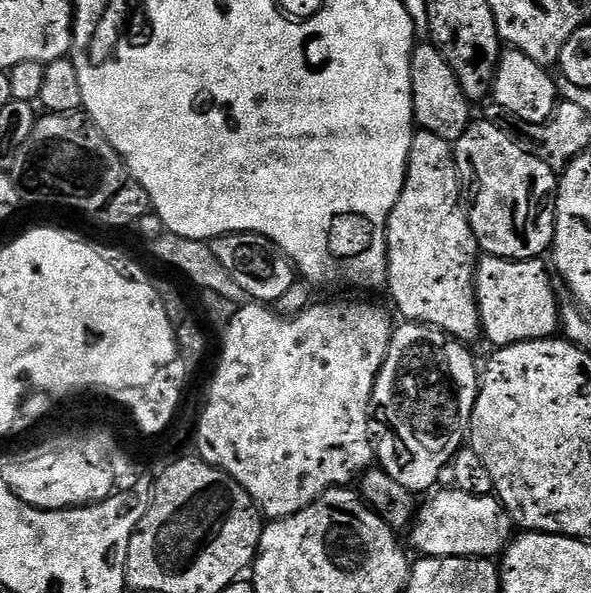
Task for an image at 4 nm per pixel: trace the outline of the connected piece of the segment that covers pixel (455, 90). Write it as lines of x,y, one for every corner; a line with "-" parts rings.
415,44
410,60
410,74
417,128
432,131
432,135
440,135
440,139
451,143
458,141
460,135
464,135
464,131
470,126
472,103
464,95
452,67
448,67
448,59
444,59
444,55
440,55
438,48
432,44

